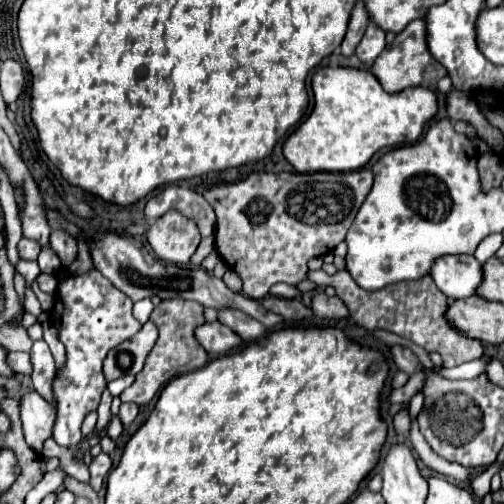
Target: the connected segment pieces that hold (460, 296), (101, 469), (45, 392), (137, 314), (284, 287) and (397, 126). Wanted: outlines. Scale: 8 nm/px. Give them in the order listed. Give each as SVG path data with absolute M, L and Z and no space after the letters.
M448 256L440 258L436 266L430 270L436 286L450 300L464 300L478 294L478 286L482 284L482 264L470 256Z
M100 452L100 454L92 460L92 464L90 464L90 484L92 484L92 488L94 488L96 492L102 488L104 478L108 476L110 468L112 468L112 460L110 460L110 456L104 454L104 452Z
M36 340L32 350L30 350L30 362L32 362L32 384L34 390L38 394L42 394L52 406L54 406L54 398L52 398L52 378L56 372L54 366L54 358L50 354L50 348L44 340Z
M150 298L136 302L136 304L134 304L134 318L136 318L138 322L142 322L142 324L144 324L144 322L148 320L148 316L150 316L152 308L154 308L154 304L150 302Z
M276 284L276 286L270 288L270 294L280 296L280 298L298 298L298 296L302 296L302 292L296 286L290 286L290 284Z
M320 66L312 76L314 110L312 114L288 136L284 142L284 156L296 172L350 172L368 164L368 160L386 146L412 144L420 138L424 124L436 114L436 94L428 88L406 88L398 94L390 94L382 88L378 78L364 68L354 66Z

